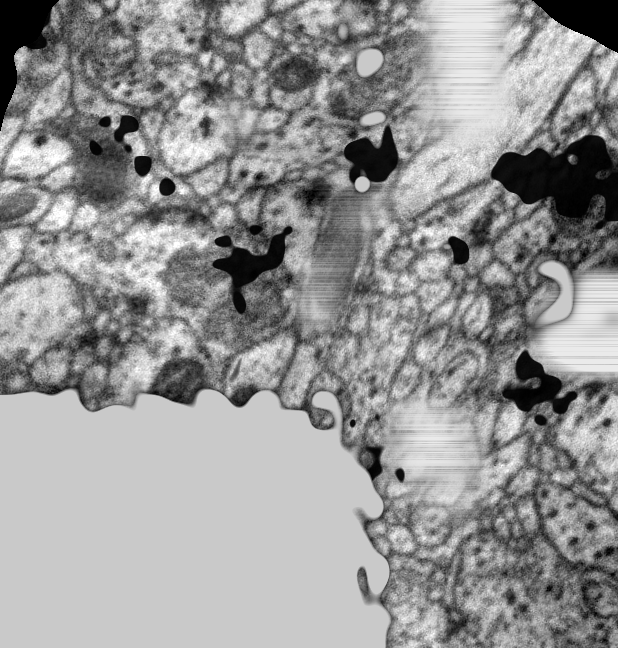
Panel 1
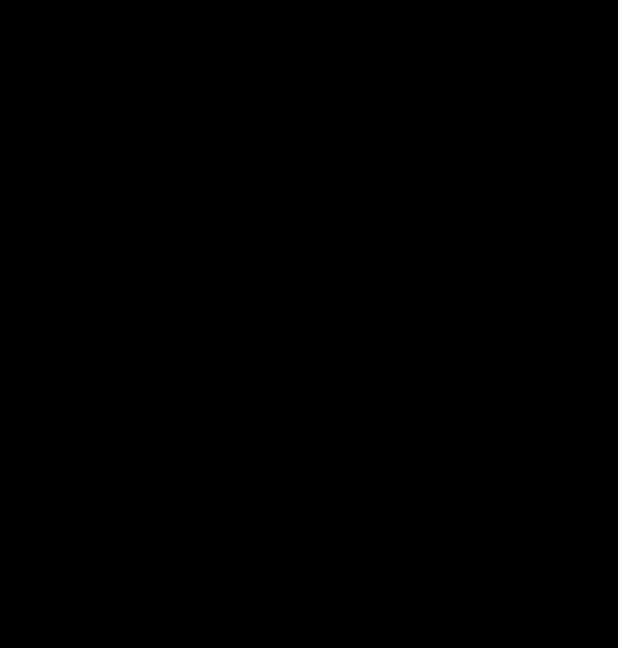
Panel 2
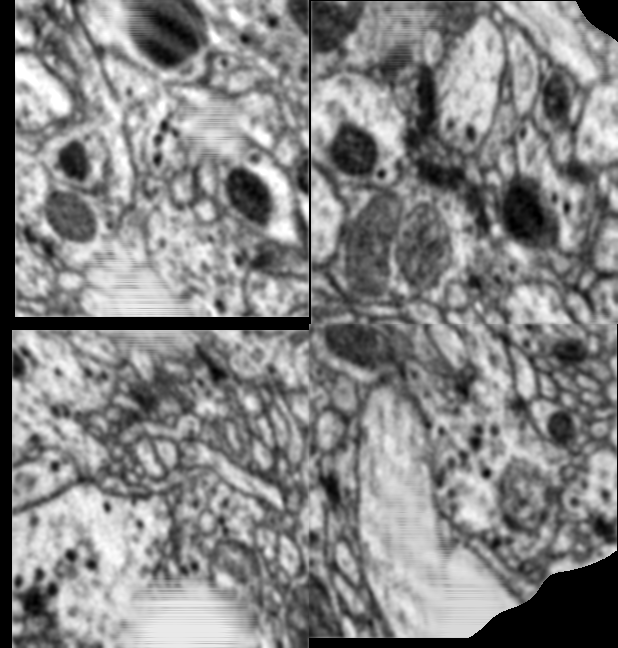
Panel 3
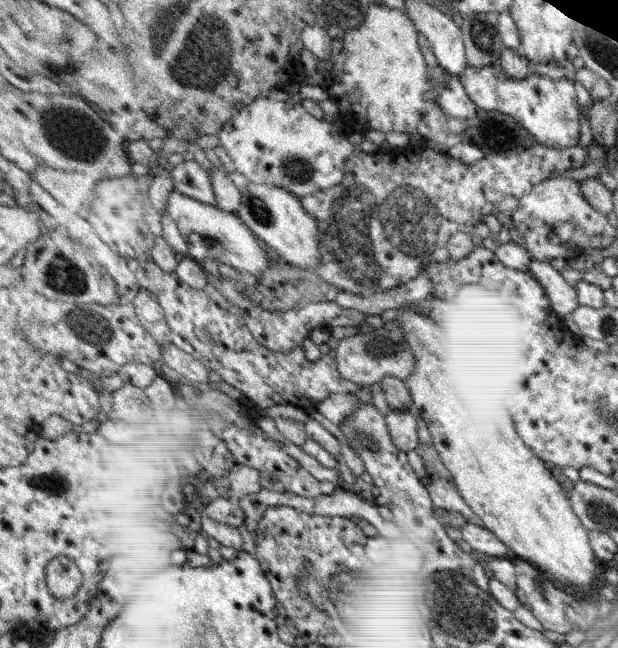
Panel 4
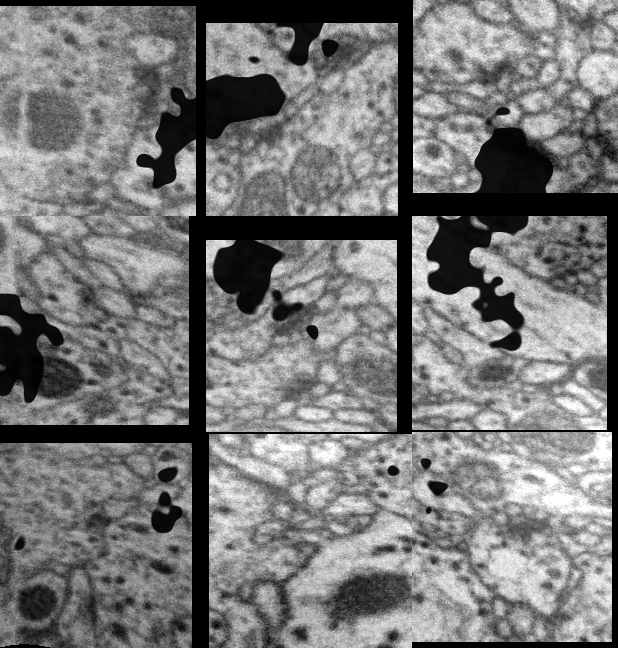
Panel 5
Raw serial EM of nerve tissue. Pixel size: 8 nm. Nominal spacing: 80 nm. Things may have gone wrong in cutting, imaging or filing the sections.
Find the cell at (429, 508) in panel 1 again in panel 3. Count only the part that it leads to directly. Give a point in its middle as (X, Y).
(104, 350)

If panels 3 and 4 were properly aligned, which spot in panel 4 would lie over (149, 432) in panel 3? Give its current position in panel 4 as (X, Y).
(204, 499)

